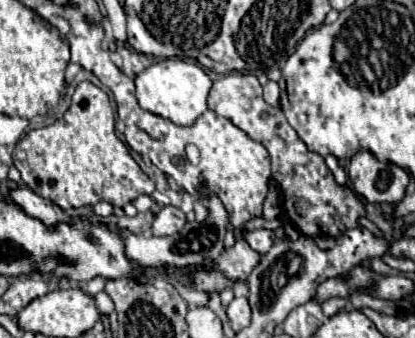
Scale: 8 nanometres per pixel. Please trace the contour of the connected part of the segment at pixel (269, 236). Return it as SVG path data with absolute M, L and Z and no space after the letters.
M253 229L247 233L247 243L257 251L257 253L267 253L275 241L275 233L271 229Z

